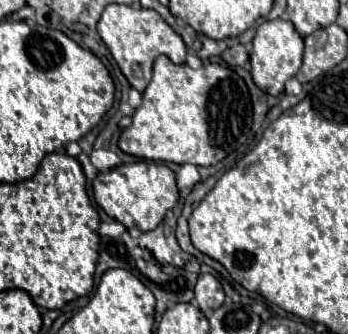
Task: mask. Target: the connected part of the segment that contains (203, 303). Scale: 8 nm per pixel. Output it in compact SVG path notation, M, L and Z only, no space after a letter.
M201 274L195 284L195 300L203 312L219 308L225 300L221 282L213 274Z

